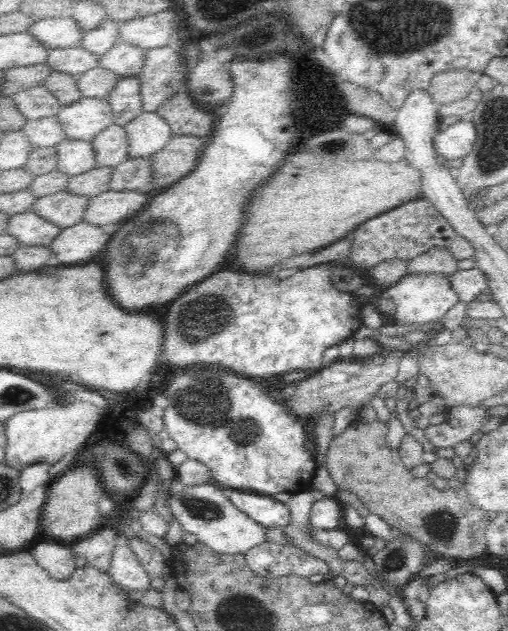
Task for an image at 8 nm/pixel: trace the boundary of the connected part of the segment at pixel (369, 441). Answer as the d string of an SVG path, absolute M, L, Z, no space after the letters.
M377 420L367 425L356 421L329 444L325 463L337 488L356 495L369 514L382 518L391 529L418 540L438 556L461 563L486 555L488 553L486 530L492 517L472 505L467 491L462 487L457 489L447 486L440 490L426 477L416 478L410 475L410 469L400 460L398 450L392 451L386 447L386 433L387 423Z

